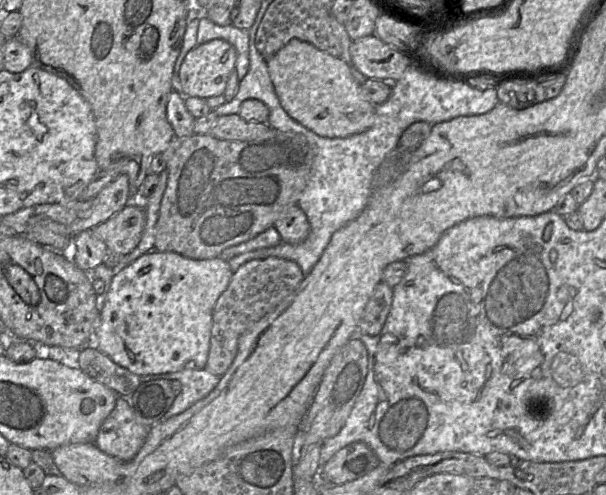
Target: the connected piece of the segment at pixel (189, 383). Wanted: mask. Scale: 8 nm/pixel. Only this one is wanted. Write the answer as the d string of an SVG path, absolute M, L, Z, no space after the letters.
M184 369L178 372L154 374L154 379L178 380L182 390L164 415L164 420L176 416L205 398L219 383L220 376L206 369Z

